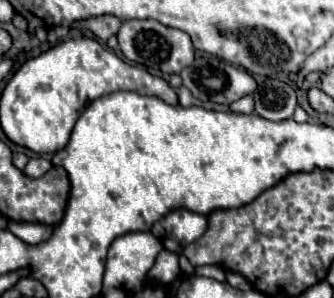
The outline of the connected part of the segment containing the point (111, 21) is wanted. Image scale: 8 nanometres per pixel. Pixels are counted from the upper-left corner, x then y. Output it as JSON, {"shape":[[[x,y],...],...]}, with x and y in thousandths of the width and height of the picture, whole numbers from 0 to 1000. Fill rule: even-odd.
{"shape":[[[287,54],[287,60],[263,60],[263,67],[234,67],[210,94],[269,101],[293,134],[317,141],[329,121],[341,121],[353,107],[359,81],[365,81],[365,67],[347,54]]]}

